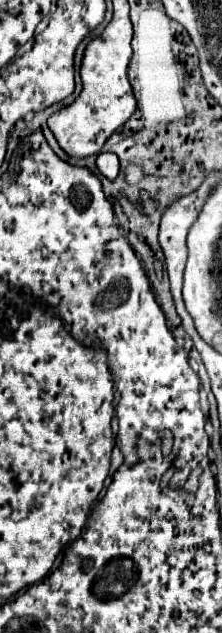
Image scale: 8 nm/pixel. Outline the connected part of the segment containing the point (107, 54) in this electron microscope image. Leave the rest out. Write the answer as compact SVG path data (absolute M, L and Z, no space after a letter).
M116 19L116 23L112 23L112 31L116 31L116 39L108 39L108 35L104 35L104 39L96 37L92 39L92 47L86 47L84 55L88 55L88 59L82 59L80 65L82 93L72 105L68 105L68 139L56 139L58 145L72 157L98 153L116 127L124 125L136 111L136 99L126 77L132 57L130 19Z

